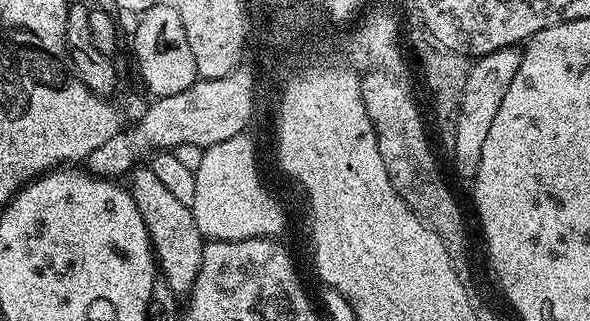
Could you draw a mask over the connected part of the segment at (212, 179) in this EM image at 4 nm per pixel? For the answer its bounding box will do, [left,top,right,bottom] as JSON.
[193,133,282,240]

